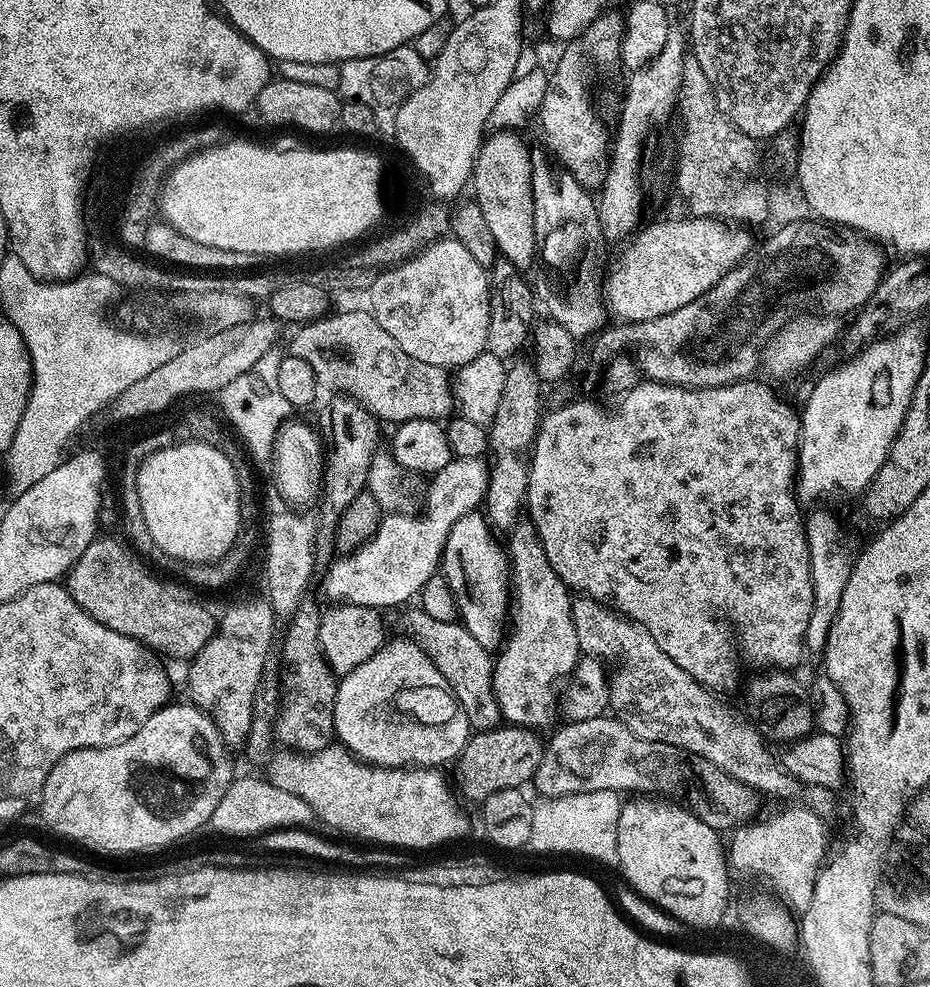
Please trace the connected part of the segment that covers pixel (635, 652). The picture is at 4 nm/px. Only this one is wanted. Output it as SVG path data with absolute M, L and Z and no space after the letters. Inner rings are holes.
M583 594L571 597L571 608L574 631L583 655L620 656L621 672L613 671L610 676L610 708L617 719L632 728L635 736L676 746L689 757L718 766L756 793L784 800L780 802L795 801L796 791L800 790L799 803L821 818L828 818L832 812L833 789L795 780L781 767L774 752L772 756L768 749L771 747L755 727L747 719L732 720L731 714L724 712L723 706L716 701L719 699L690 678L678 662L662 654L662 650L658 650L658 642L654 642L642 626Z

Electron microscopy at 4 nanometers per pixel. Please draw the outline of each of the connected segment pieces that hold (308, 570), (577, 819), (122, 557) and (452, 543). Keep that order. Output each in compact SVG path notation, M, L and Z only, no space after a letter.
M269 487L266 496L268 500L268 526L266 528L266 564L264 578L266 580L266 598L271 602L272 612L277 621L287 624L292 620L304 603L306 590L314 572L315 541L318 535L318 522L312 515L295 510L275 487Z
M594 790L592 793L537 799L533 810L531 850L573 852L576 856L589 856L592 860L601 860L610 866L615 865L621 803L621 793L610 790Z
M93 538L66 573L66 587L74 602L90 618L102 622L102 626L139 640L153 653L165 652L184 661L198 655L215 635L217 617L212 617L211 610L203 608L198 601L188 600L189 589L183 583L159 580L131 547L128 549L116 540L100 539Z
M479 511L466 514L454 522L444 543L444 554L440 557L440 568L444 581L456 599L459 623L490 654L502 643L502 625L509 611L509 558L505 549L495 540L493 529Z

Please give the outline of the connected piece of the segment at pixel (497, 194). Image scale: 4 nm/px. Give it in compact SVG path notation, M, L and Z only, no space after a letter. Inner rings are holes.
M510 130L491 133L482 143L473 161L474 202L482 210L499 255L521 270L536 258L536 231L533 218L532 154Z

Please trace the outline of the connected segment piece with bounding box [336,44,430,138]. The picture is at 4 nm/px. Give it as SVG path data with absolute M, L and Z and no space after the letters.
M407 44L386 54L346 60L339 65L337 93L345 101L360 101L374 110L376 129L388 138L395 135L397 110L401 102L410 93L421 89L428 80L429 63L412 47L414 46Z

